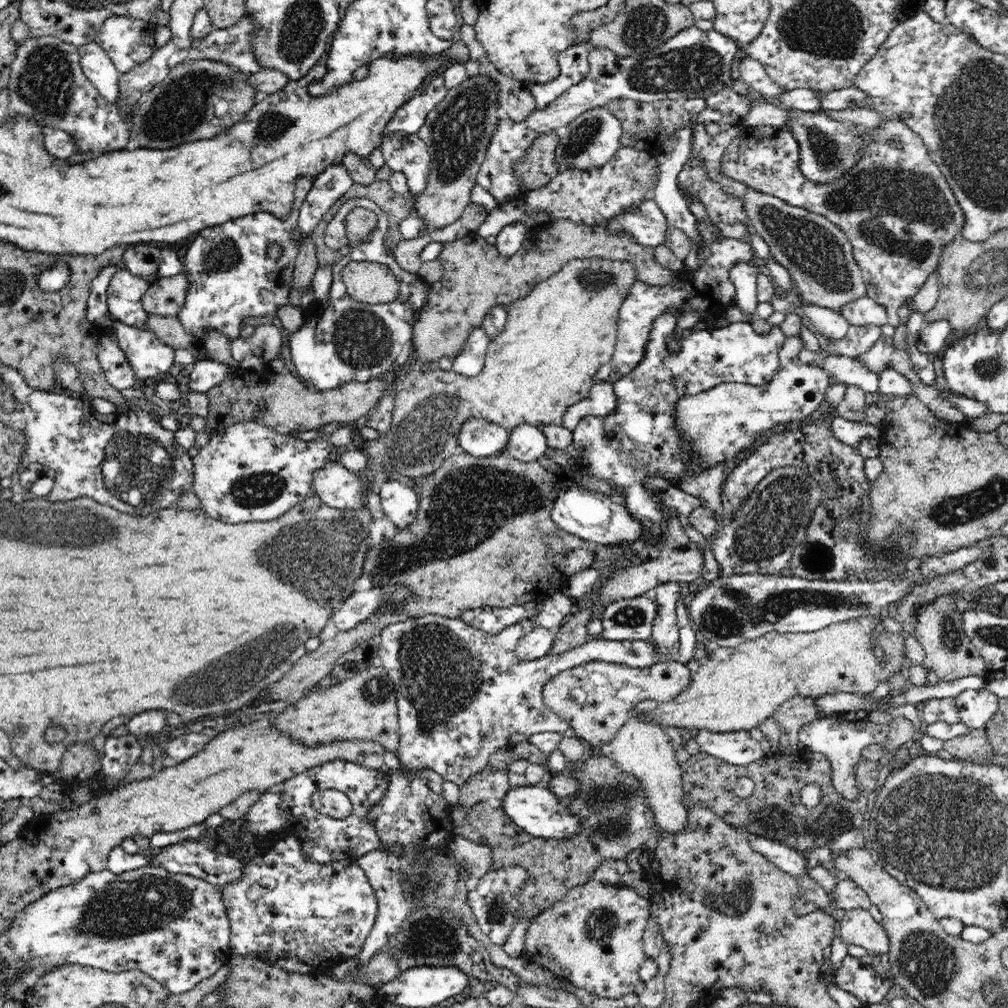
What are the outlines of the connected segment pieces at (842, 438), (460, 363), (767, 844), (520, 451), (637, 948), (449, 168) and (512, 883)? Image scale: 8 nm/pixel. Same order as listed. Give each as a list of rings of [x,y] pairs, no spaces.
[[[834,417],[829,424],[832,434],[839,442],[850,445],[855,449],[860,446],[860,442],[864,438],[873,438],[881,440],[883,436],[882,424],[862,424],[859,422],[850,421],[843,417]]]
[[[474,326],[471,334],[467,336],[467,342],[463,344],[462,350],[451,361],[453,363],[452,372],[464,377],[478,375],[485,366],[487,347],[490,342],[484,328]]]
[[[745,832],[745,834],[751,848],[780,870],[794,877],[808,876],[808,863],[800,852],[796,852],[780,842],[762,838],[757,834],[749,834],[749,832]]]
[[[522,423],[510,432],[510,444],[504,453],[520,462],[532,462],[544,458],[548,449],[546,437],[538,425]]]
[[[587,880],[582,886],[570,888],[566,896],[530,922],[524,957],[550,970],[558,980],[569,981],[605,1001],[630,994],[641,981],[639,968],[647,958],[643,934],[650,906],[649,899],[631,887]]]
[[[480,72],[449,88],[444,100],[426,115],[425,125],[417,135],[426,143],[430,153],[430,170],[427,172],[426,186],[412,195],[415,209],[411,207],[411,212],[427,228],[444,229],[456,222],[471,203],[472,186],[477,183],[476,176],[486,158],[487,144],[502,115],[498,105],[498,85]]]
[[[519,864],[502,867],[500,870],[491,869],[485,875],[479,876],[477,886],[468,893],[468,906],[472,909],[480,929],[486,936],[489,936],[492,943],[502,946],[514,930],[518,914],[522,910],[517,898],[525,887],[525,880],[528,880],[528,877],[527,870]]]

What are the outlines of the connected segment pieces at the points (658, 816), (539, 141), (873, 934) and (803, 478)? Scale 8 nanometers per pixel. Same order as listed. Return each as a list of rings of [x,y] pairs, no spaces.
[[[637,713],[618,729],[614,738],[601,746],[601,754],[612,759],[624,774],[634,777],[642,787],[648,806],[655,820],[655,835],[658,840],[676,837],[690,828],[690,811],[685,804],[685,788],[682,787],[681,765],[675,757],[678,741],[668,728],[659,728],[655,724],[641,724]]]
[[[544,131],[538,138],[531,140],[525,153],[511,164],[515,180],[522,188],[534,190],[548,184],[560,170],[560,163],[556,157],[558,144],[556,131]]]
[[[855,908],[845,913],[840,924],[840,936],[844,943],[862,946],[876,955],[887,954],[888,934],[868,911]]]
[[[785,466],[773,468],[764,479],[758,483],[752,494],[746,498],[740,508],[731,515],[730,524],[716,527],[712,513],[706,507],[696,507],[688,516],[691,525],[701,532],[708,542],[715,559],[721,563],[721,569],[726,575],[730,574],[771,574],[780,575],[790,562],[793,550],[802,544],[806,538],[806,528],[810,524],[812,511],[819,505],[822,492],[819,492],[818,481],[810,477],[800,467]]]

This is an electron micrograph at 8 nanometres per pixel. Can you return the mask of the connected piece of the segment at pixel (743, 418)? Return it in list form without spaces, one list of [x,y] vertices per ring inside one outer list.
[[[781,362],[782,368],[770,382],[760,386],[750,383],[726,383],[698,394],[682,395],[673,404],[673,426],[680,435],[680,449],[685,454],[687,470],[706,472],[732,460],[738,452],[748,452],[758,438],[778,424],[802,422],[821,404],[830,376],[822,367],[808,363]]]

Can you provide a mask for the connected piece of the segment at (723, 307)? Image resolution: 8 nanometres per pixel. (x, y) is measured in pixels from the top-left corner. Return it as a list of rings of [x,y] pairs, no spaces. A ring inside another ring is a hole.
[[[699,222],[695,227],[698,229],[699,244],[698,252],[699,269],[697,271],[686,269],[676,272],[676,279],[671,283],[659,286],[650,286],[649,283],[635,280],[630,286],[630,293],[624,299],[619,311],[617,323],[617,342],[613,352],[613,358],[606,362],[595,375],[595,383],[614,383],[633,373],[646,356],[646,349],[651,341],[653,326],[668,313],[676,319],[684,314],[696,311],[701,316],[700,322],[706,322],[710,318],[719,318],[736,306],[737,295],[735,286],[729,279],[729,274],[738,262],[752,264],[755,257],[754,249],[750,247],[748,240],[732,237],[724,237],[713,223]]]

